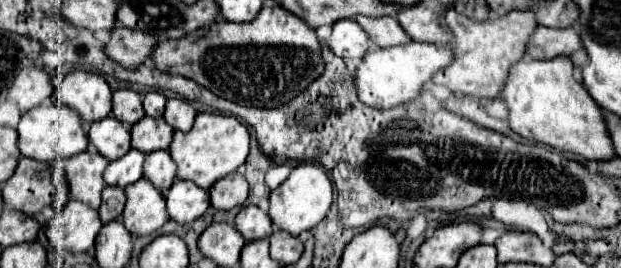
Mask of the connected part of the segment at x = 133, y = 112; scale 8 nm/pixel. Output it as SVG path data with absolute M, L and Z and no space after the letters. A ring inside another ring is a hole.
M133 89L115 91L113 93L113 115L125 125L133 125L139 119L143 119L145 109L143 109L143 101L139 93L135 93Z

